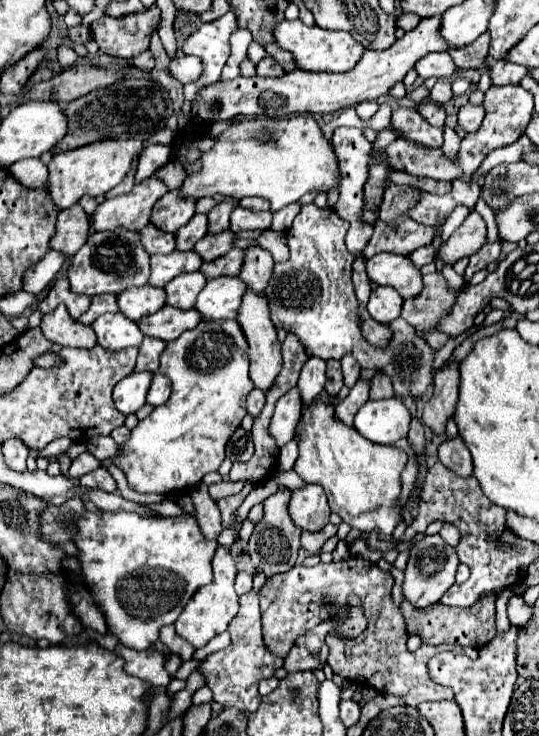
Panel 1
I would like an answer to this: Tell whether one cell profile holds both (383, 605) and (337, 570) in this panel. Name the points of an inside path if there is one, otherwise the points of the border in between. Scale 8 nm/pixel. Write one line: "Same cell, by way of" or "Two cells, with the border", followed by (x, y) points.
Same cell, by way of (356, 577)

